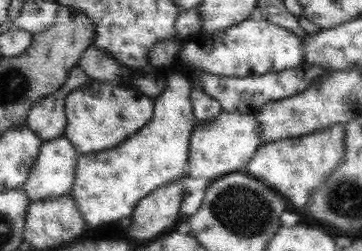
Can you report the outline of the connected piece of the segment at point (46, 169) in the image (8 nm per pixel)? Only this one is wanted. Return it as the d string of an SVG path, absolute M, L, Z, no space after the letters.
M65 136L42 141L39 155L21 188L22 192L30 202L69 196L75 182L79 156L81 153L73 148Z

